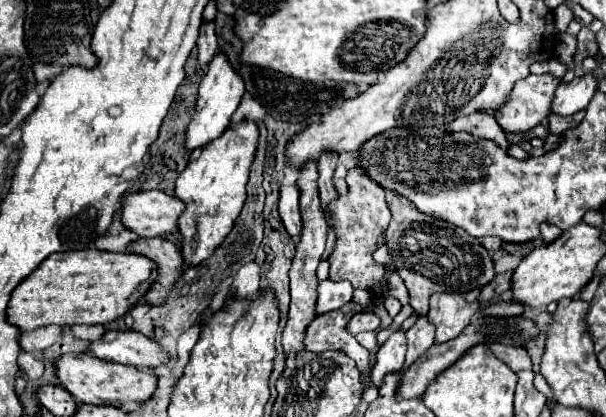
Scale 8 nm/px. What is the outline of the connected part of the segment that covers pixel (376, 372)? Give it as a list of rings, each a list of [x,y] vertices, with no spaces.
[[[396,330],[376,354],[376,364],[372,366],[372,384],[380,388],[386,374],[400,372],[404,368],[404,356],[406,356],[406,336],[402,330]]]

